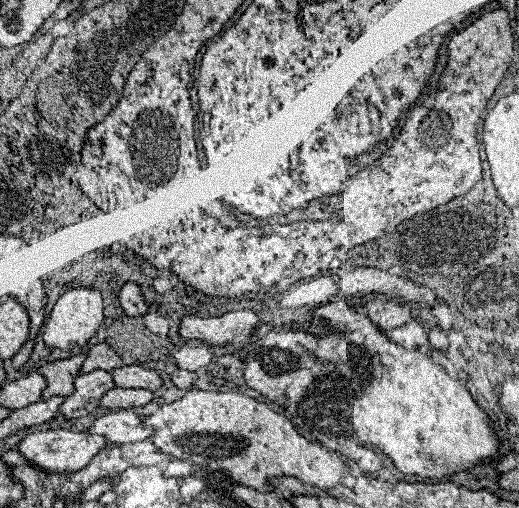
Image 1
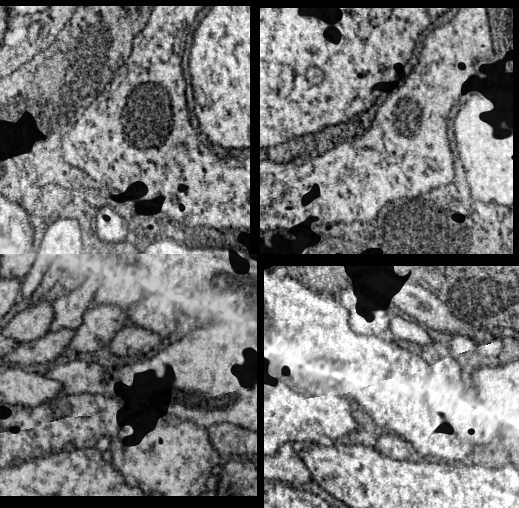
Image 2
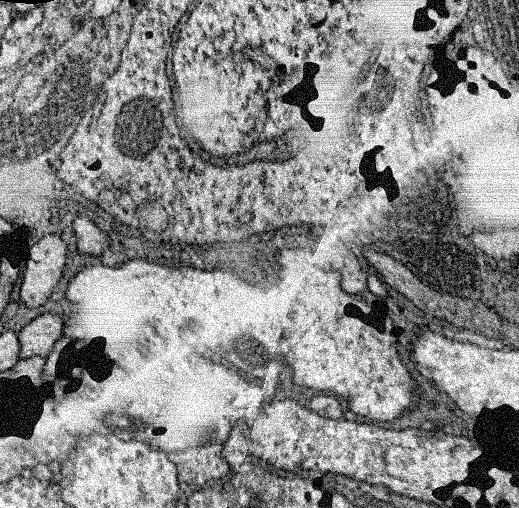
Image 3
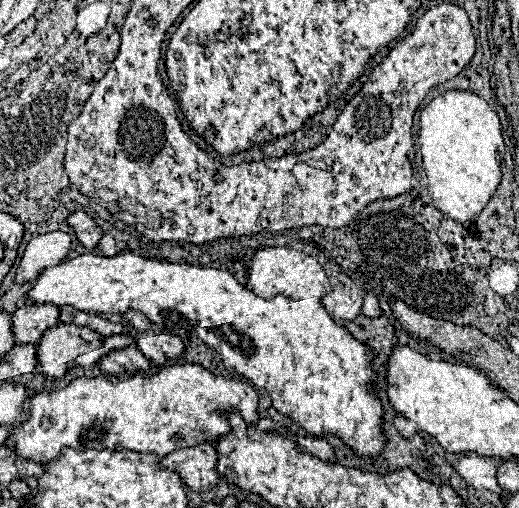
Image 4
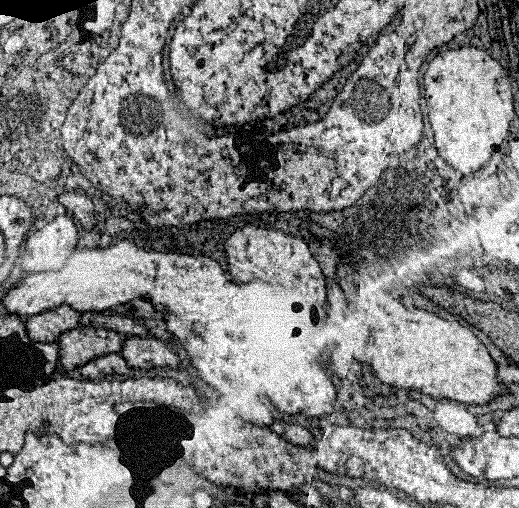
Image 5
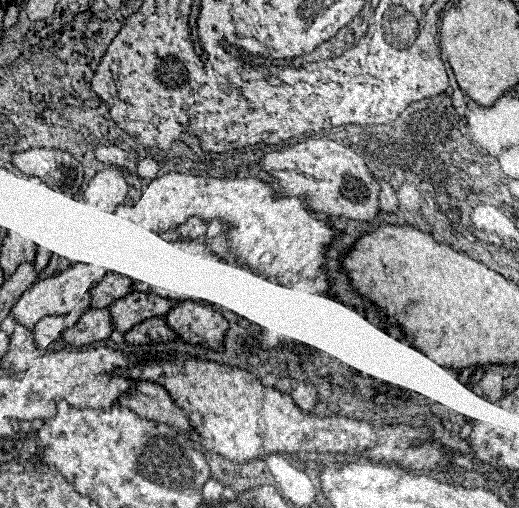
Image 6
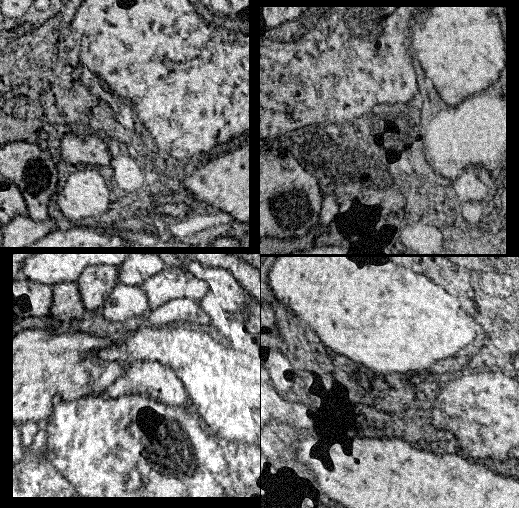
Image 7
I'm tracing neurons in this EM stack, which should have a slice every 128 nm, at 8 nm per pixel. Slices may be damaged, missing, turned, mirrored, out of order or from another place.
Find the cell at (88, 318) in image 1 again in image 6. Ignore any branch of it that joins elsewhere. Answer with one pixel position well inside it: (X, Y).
(108, 190)

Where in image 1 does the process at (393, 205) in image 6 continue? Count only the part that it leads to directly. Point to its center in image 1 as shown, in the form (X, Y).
(439, 340)

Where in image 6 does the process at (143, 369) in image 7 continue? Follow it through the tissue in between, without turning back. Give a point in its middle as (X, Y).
(150, 400)

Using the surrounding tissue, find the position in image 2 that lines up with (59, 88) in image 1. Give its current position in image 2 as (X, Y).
(56, 61)

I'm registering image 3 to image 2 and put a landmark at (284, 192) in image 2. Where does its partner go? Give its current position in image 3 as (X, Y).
(252, 208)

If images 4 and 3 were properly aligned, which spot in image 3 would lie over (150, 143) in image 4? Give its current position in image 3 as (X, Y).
(154, 132)

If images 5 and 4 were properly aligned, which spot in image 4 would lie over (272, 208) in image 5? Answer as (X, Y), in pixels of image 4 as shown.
(281, 220)

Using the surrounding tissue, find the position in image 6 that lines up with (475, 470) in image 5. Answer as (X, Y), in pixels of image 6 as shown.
(506, 451)

